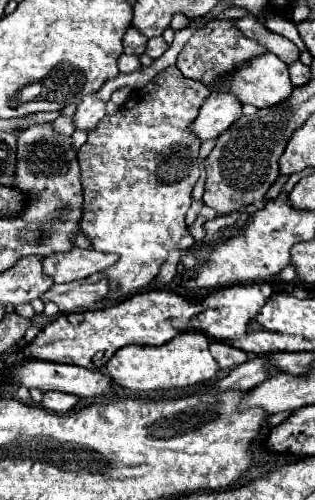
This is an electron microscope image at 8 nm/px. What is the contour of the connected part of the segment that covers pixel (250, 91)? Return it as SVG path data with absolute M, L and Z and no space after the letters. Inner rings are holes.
M264 52L244 64L240 64L240 68L234 68L232 72L222 74L220 78L216 78L214 84L208 86L210 92L214 94L216 90L220 92L230 92L232 96L236 96L242 104L252 104L256 108L268 108L274 104L280 104L282 100L286 100L292 94L292 82L288 76L288 66L274 56L272 52Z

